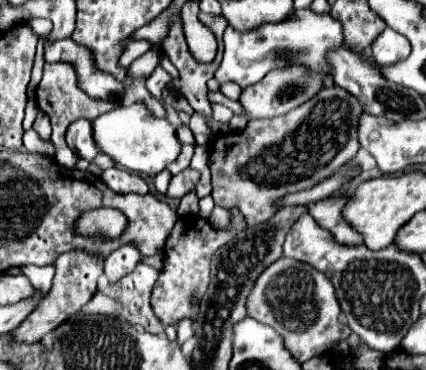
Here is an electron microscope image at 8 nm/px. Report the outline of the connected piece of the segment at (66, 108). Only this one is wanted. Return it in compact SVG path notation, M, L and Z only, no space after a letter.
M46 63L44 65L44 77L38 85L38 107L50 117L52 121L52 143L56 147L56 161L62 167L74 169L76 167L76 155L68 149L66 141L64 141L64 133L68 129L68 125L80 117L84 119L96 119L100 113L106 113L108 109L118 107L120 103L116 101L100 101L100 99L90 99L80 87L78 87L78 79L74 73L74 67L70 63Z

